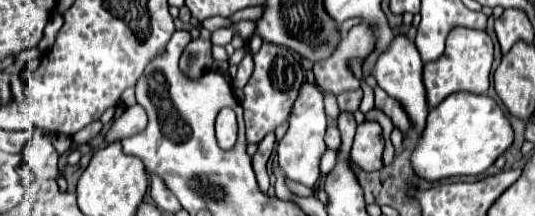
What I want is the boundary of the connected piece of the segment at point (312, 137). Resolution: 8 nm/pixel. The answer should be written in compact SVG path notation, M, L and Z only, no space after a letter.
M303 84L299 90L299 98L295 100L293 112L289 116L289 130L277 142L277 160L279 160L279 166L287 178L301 182L309 188L315 186L315 182L321 174L319 162L321 162L321 156L325 154L325 148L327 148L325 140L323 140L325 130L327 130L327 122L325 122L325 110L323 110L323 94L313 84Z

